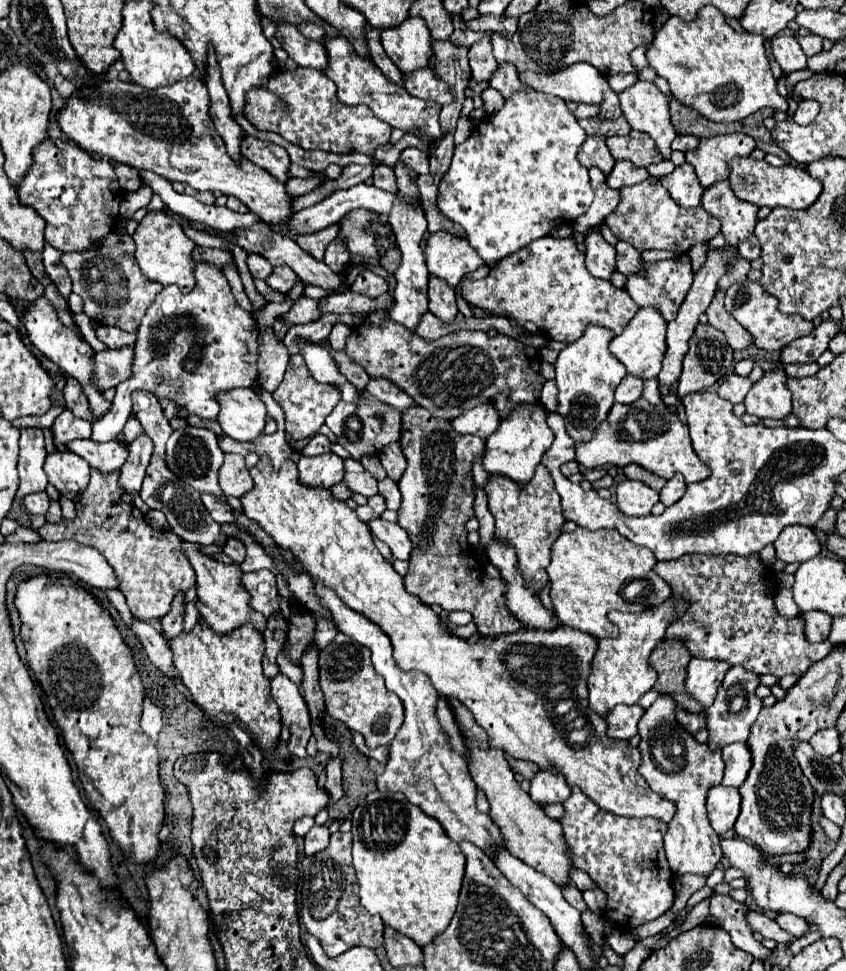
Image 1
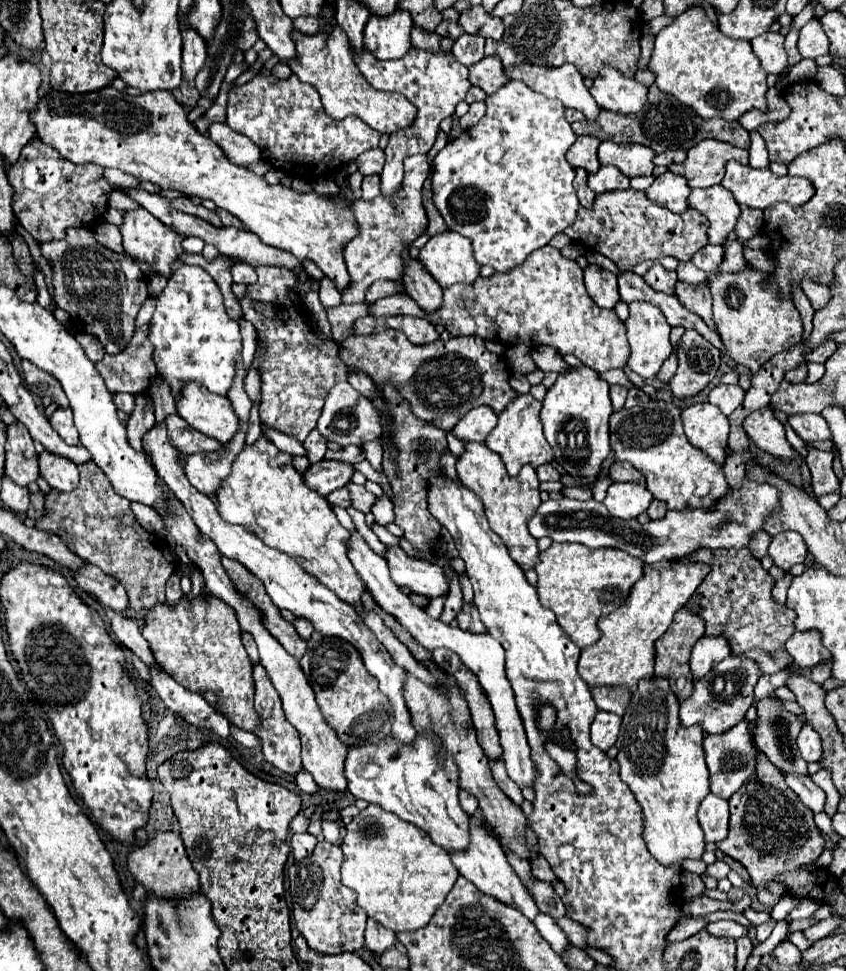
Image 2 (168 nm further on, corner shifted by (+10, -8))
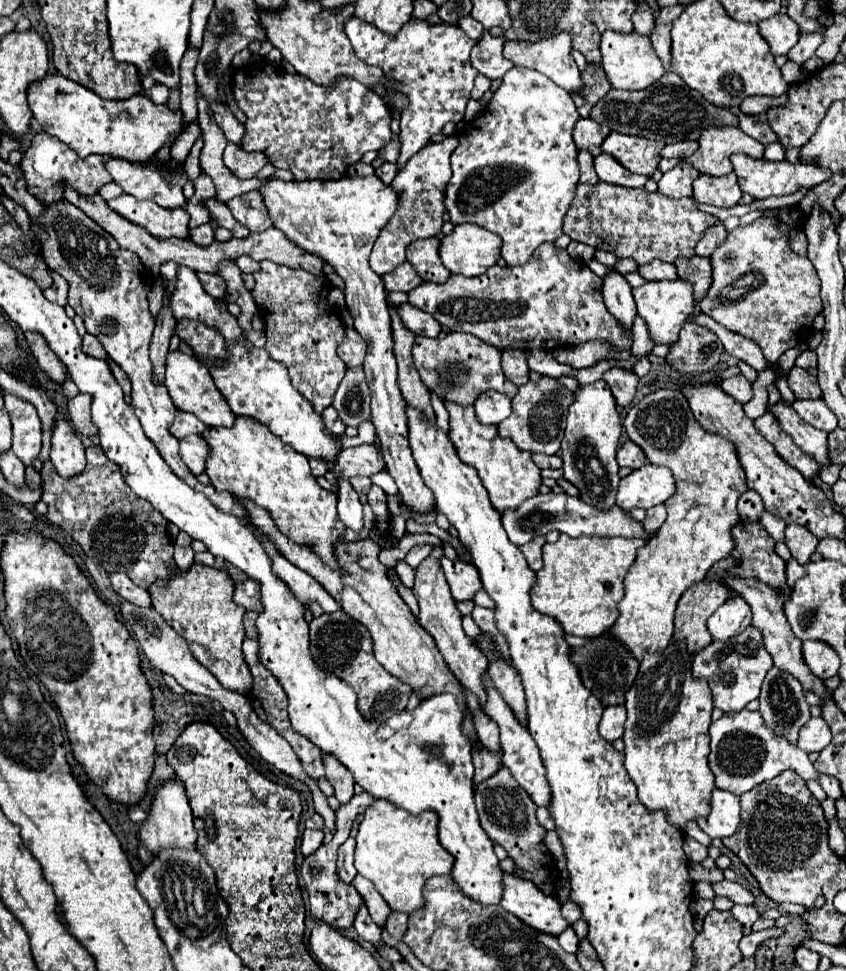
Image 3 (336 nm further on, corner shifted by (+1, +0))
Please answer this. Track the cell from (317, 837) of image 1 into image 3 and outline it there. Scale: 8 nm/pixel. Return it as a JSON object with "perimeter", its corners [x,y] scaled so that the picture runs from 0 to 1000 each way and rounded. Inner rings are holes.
{"perimeter":[[[361,854],[356,860],[356,878],[363,883],[368,878],[372,878],[379,872],[382,866],[382,856],[365,856]]]}

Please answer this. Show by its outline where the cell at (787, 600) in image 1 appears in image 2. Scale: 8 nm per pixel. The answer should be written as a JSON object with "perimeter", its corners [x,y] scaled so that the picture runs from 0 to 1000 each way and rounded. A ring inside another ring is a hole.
{"perimeter":[[[929,592],[927,596],[922,596],[922,598],[915,602],[915,607],[913,607],[913,613],[915,613],[917,621],[927,621],[927,619],[929,619],[929,609],[931,609],[931,602],[934,602],[934,598],[936,598],[936,594],[934,594],[934,592]]]}

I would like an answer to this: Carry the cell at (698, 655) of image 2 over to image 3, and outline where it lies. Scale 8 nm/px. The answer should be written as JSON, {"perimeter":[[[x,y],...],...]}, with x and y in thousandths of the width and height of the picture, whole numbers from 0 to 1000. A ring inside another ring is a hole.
{"perimeter":[[[878,615],[859,617],[836,640],[843,658],[862,658],[888,644],[888,625]]]}

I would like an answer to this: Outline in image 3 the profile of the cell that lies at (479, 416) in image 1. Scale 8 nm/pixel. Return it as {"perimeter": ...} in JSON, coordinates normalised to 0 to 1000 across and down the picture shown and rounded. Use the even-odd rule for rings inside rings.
{"perimeter":[[[573,403],[561,413],[564,432],[573,438],[587,438],[604,427],[604,411],[590,403]]]}

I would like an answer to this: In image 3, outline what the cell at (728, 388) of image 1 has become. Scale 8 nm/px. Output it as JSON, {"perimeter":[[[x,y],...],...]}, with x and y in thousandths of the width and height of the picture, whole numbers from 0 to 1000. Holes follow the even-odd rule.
{"perimeter":[[[869,386],[864,390],[852,392],[852,399],[855,399],[855,403],[859,407],[864,407],[874,415],[883,415],[890,409],[890,399],[888,399],[888,394],[878,386]]]}

